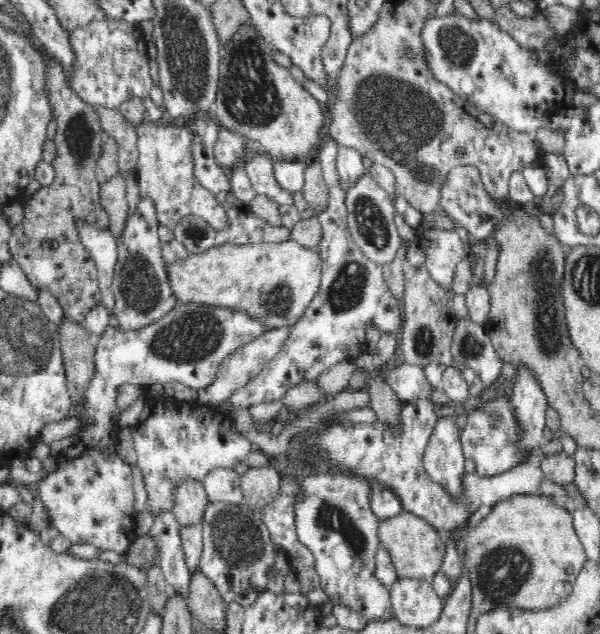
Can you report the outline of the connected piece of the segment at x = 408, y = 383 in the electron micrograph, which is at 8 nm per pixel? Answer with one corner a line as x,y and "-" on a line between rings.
407,363
388,369
388,385
403,401
425,400
433,392
424,373
424,367

